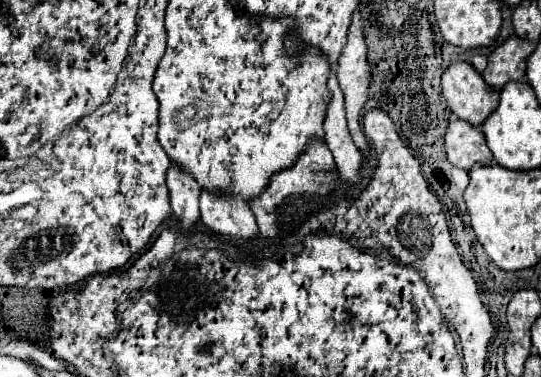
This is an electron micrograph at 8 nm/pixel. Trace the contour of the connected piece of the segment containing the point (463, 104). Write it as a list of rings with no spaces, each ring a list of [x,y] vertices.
[[[465,61],[451,63],[441,75],[441,91],[449,109],[463,121],[481,125],[497,107],[499,93],[487,87],[481,73]]]

